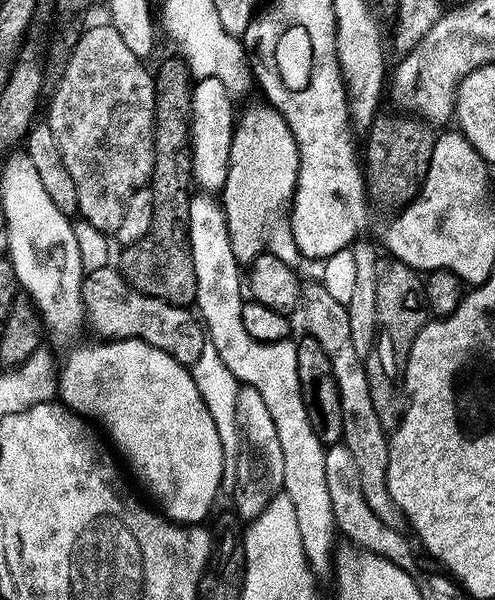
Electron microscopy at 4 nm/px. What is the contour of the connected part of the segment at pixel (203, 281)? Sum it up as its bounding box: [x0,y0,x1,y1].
[188,194,338,578]

